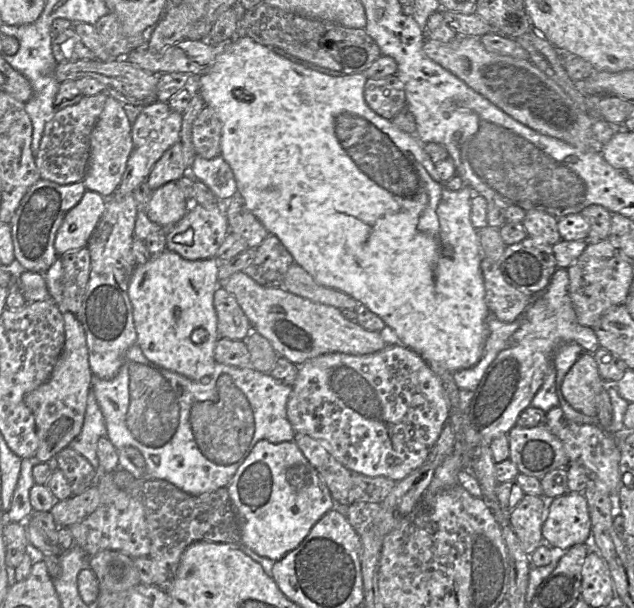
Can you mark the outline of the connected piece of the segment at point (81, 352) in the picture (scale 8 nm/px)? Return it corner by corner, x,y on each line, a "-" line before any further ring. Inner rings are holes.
64,312
65,343
62,353
49,377
39,387
26,394
25,403
35,418
38,448
35,460
48,462
68,447
79,435
84,423
87,399
94,375
89,364
86,333
77,316

